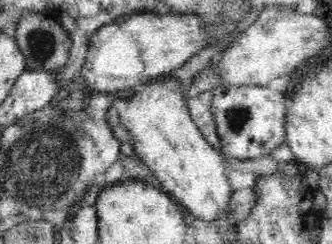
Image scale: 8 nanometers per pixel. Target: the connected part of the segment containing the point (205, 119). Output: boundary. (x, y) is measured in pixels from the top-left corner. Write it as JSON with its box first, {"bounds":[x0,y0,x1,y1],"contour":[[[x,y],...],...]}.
{"bounds":[187,91,220,150],"contour":[[[204,91],[198,96],[187,98],[187,107],[192,120],[204,134],[204,137],[218,150],[220,138],[212,114],[213,91]]]}

